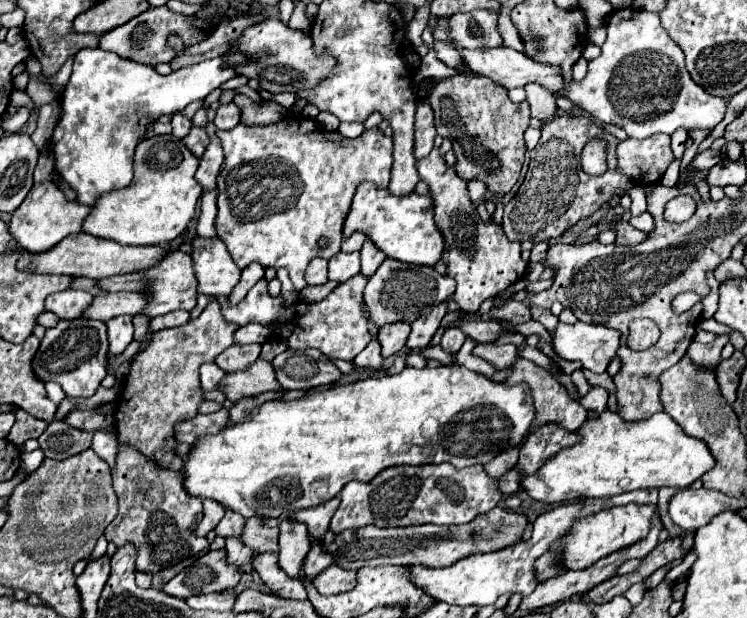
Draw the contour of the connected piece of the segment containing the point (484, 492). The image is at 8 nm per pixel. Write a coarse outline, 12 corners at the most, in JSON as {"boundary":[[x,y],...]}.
{"boundary":[[481,464],[393,466],[349,482],[335,534],[467,524],[501,500]]}

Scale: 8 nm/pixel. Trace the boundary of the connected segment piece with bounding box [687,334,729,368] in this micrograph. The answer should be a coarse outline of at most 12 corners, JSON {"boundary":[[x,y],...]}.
{"boundary":[[727,334],[711,344],[691,344],[687,356],[699,366],[713,366],[729,342]]}

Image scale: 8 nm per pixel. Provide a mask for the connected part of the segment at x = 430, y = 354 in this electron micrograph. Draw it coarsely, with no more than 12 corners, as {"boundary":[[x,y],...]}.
{"boundary":[[439,344],[421,350],[425,360],[439,360],[451,364],[455,356],[449,356]]}

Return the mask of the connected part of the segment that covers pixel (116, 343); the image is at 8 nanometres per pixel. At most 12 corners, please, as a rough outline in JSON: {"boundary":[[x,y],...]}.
{"boundary":[[133,318],[107,320],[109,360],[133,340]]}

